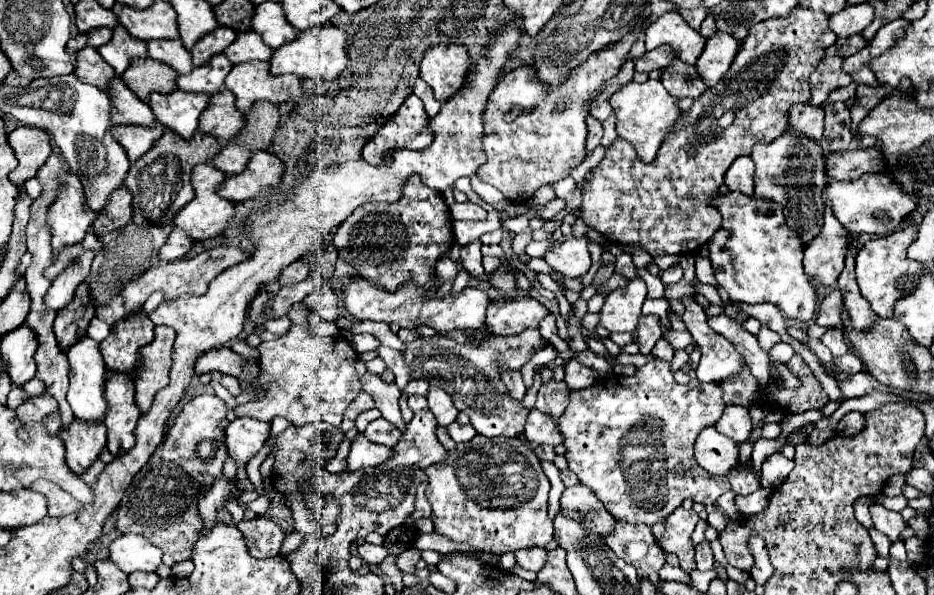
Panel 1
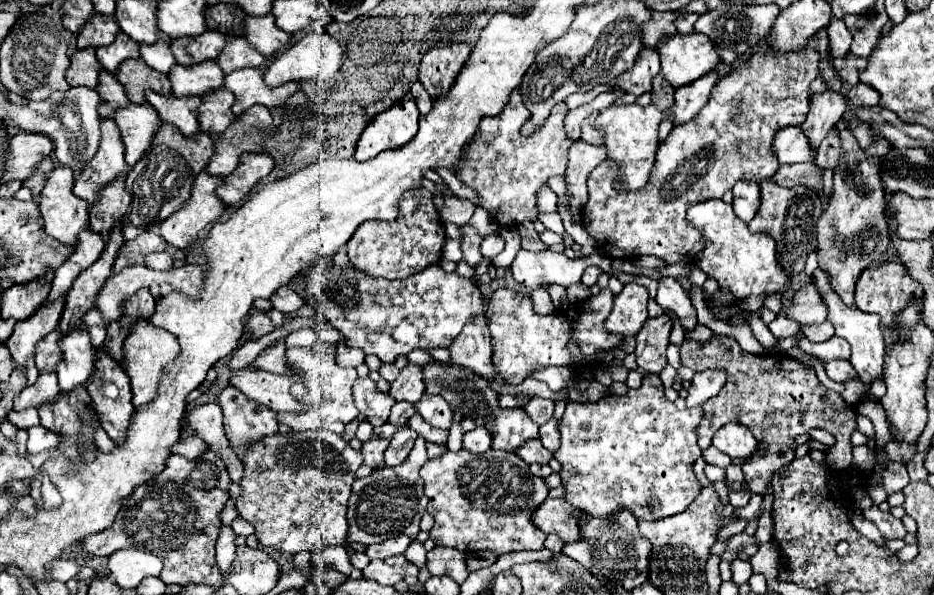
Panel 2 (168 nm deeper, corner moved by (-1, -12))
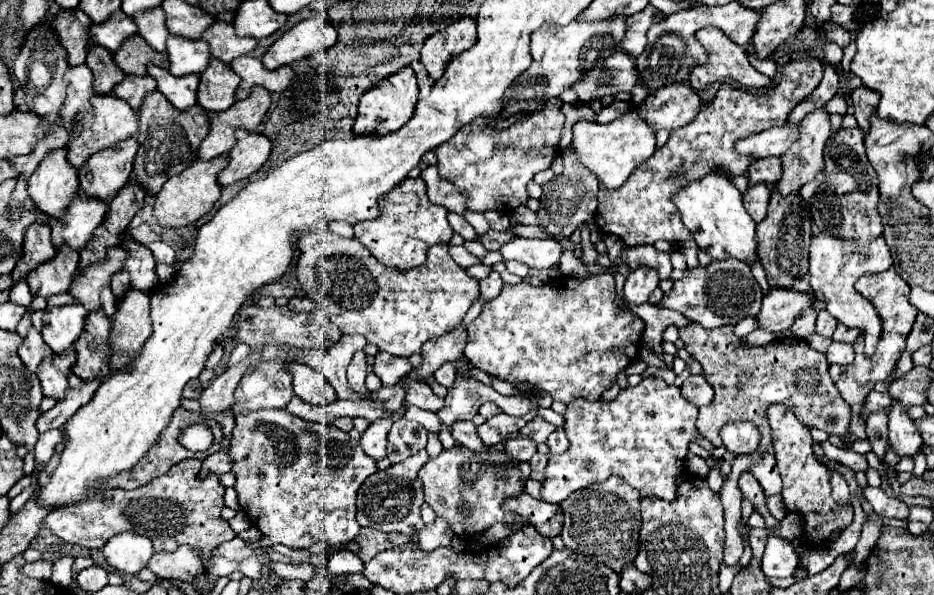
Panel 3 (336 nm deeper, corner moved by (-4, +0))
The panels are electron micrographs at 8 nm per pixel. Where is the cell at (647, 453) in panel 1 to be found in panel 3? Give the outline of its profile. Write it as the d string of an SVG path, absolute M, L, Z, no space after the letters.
M654 375L644 377L636 387L622 389L614 401L576 399L568 403L568 409L564 413L564 431L570 439L570 447L562 455L550 457L544 471L546 481L542 483L542 499L548 503L562 503L572 495L572 491L586 489L596 483L604 483L610 475L618 475L630 487L638 489L642 497L658 497L664 501L674 501L678 481L682 481L682 475L686 471L684 459L688 455L688 445L698 443L708 451L716 449L710 441L706 441L698 433L696 415L698 415L698 407L684 401L684 397L680 395L680 387L666 385L664 379Z

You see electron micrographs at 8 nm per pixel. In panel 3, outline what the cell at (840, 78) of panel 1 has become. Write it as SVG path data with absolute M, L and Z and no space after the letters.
M820 107L806 115L800 123L800 137L796 145L792 145L792 149L788 149L788 153L782 157L784 175L776 185L772 185L772 189L788 195L810 181L816 171L824 167L822 153L830 135L830 113L826 107Z

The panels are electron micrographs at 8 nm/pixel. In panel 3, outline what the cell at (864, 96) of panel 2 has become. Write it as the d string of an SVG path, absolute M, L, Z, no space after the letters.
M858 87L852 91L852 103L854 103L854 117L858 121L858 127L862 131L868 129L868 117L872 113L872 109L878 105L880 101L880 95L874 91L874 89L868 89L868 87Z

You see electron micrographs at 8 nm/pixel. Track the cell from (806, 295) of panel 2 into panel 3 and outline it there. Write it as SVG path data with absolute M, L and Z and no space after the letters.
M770 289L768 295L762 299L762 309L758 313L758 323L760 329L766 331L786 331L792 327L794 319L808 311L814 309L816 297L812 293L792 293L786 289Z

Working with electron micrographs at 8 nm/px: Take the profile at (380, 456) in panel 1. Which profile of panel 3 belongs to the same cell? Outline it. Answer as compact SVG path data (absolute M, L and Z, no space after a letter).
M376 419L370 423L370 427L360 435L360 445L374 461L386 457L386 445L388 445L388 429L392 427L392 421L388 419Z

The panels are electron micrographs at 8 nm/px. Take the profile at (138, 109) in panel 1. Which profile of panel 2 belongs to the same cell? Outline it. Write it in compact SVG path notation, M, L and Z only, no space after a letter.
M101 69L101 73L99 73L97 93L101 95L101 105L97 107L97 111L99 111L99 115L103 119L113 117L113 113L119 107L129 105L129 99L127 99L127 95L123 91L123 85L109 71L105 71L105 69Z

